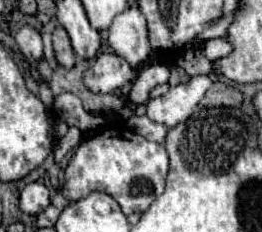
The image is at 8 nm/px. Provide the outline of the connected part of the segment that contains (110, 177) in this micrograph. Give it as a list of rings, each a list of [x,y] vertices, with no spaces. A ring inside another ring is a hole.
[[[100,133],[82,141],[74,151],[64,171],[62,195],[68,201],[78,201],[92,191],[104,191],[120,205],[124,215],[144,213],[152,205],[152,201],[162,195],[166,173],[168,155],[162,145],[154,145],[142,135],[130,135],[130,139],[126,139]]]

